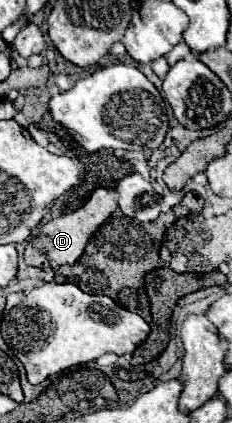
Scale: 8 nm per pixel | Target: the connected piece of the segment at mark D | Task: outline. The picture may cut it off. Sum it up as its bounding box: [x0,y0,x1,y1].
[24,188,118,268]

